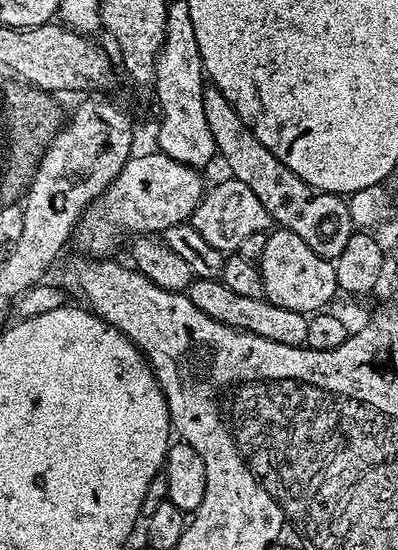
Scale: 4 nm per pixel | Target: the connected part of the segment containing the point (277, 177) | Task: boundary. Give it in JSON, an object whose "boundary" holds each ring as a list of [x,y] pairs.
{"boundary":[[[211,85],[205,86],[202,93],[202,110],[206,113],[206,121],[210,124],[210,133],[214,133],[214,145],[216,146],[219,158],[224,158],[224,163],[228,166],[227,174],[231,178],[242,181],[242,185],[247,185],[254,192],[254,197],[262,201],[266,213],[271,217],[273,224],[277,228],[298,233],[314,253],[318,253],[324,259],[336,260],[346,249],[346,241],[354,234],[350,209],[347,198],[343,195],[335,195],[329,191],[319,191],[317,187],[312,187],[298,173],[286,169],[278,157],[238,117],[234,105],[222,97],[218,88]]]}

